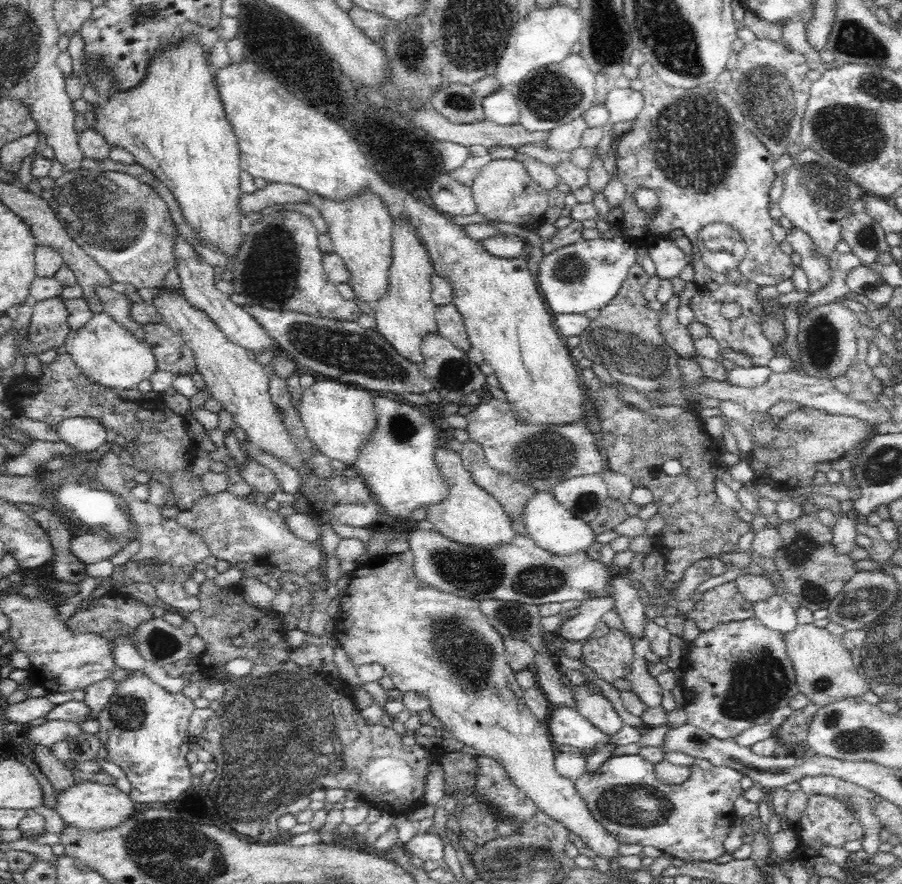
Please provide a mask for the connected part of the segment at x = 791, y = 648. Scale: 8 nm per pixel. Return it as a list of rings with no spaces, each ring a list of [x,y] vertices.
[[[798,624],[796,630],[784,634],[788,657],[794,664],[796,683],[812,704],[819,708],[828,706],[836,700],[846,700],[852,696],[864,696],[871,690],[864,678],[857,672],[851,653],[841,644],[841,638],[826,628],[812,624]]]

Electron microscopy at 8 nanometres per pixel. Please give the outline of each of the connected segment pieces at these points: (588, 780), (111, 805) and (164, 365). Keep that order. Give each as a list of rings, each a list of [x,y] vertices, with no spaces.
[[[611,756],[595,772],[586,772],[574,781],[576,791],[584,799],[592,818],[600,823],[608,834],[614,835],[624,844],[654,846],[664,853],[672,854],[687,862],[720,861],[727,858],[724,840],[730,832],[734,820],[734,802],[742,793],[740,780],[742,774],[723,765],[712,765],[704,759],[696,759],[690,767],[690,776],[682,783],[669,785],[656,776],[654,765],[642,756]]]
[[[90,777],[79,783],[74,783],[70,788],[61,790],[56,797],[55,810],[62,820],[68,825],[78,827],[84,831],[106,831],[112,827],[119,827],[134,814],[137,804],[116,785],[104,785],[92,781]]]
[[[164,322],[144,324],[146,342],[156,357],[157,370],[173,375],[192,375],[197,372],[195,357],[180,334]]]

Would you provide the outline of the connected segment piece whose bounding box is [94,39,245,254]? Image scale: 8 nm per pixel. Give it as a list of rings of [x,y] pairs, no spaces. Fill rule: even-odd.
[[[182,39],[179,43],[172,43],[171,47],[168,47],[166,51],[160,51],[151,60],[150,70],[148,70],[143,82],[138,87],[131,88],[130,91],[118,91],[116,94],[112,94],[109,99],[102,101],[100,106],[94,109],[94,112],[95,118],[97,118],[94,130],[101,134],[109,146],[118,144],[124,150],[132,153],[135,163],[142,165],[142,167],[153,173],[158,181],[164,183],[172,191],[172,194],[178,200],[180,208],[182,208],[182,212],[184,212],[186,222],[196,230],[202,244],[214,244],[216,250],[224,252],[224,254],[236,252],[236,248],[243,243],[242,238],[245,237],[244,232],[240,230],[240,214],[242,214],[240,196],[243,194],[240,188],[240,172],[243,172],[240,167],[241,155],[232,125],[226,118],[226,111],[224,111],[224,105],[222,104],[222,99],[220,99],[220,93],[216,90],[214,68],[210,68],[210,65],[208,65],[208,59],[205,58],[204,51],[200,48],[200,42],[196,43],[192,42],[192,39]]]

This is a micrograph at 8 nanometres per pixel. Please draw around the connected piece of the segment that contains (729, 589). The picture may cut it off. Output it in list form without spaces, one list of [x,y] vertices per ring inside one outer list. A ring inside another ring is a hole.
[[[735,581],[724,582],[719,586],[715,586],[705,593],[698,604],[694,604],[694,609],[686,614],[683,614],[685,622],[688,620],[694,621],[696,627],[701,632],[711,631],[718,624],[730,624],[732,622],[742,622],[754,617],[753,604],[744,598],[744,595],[735,585]]]

